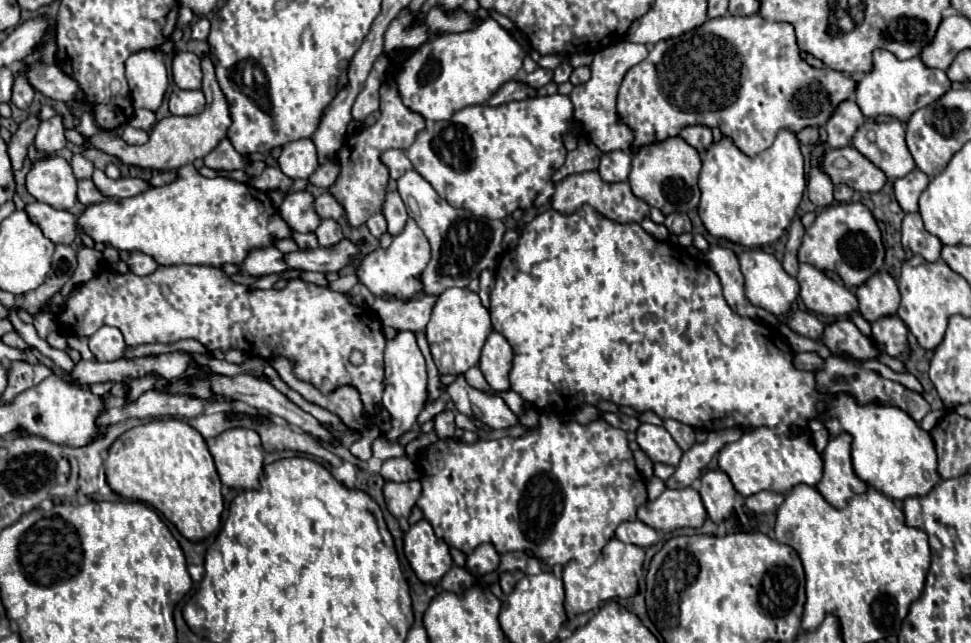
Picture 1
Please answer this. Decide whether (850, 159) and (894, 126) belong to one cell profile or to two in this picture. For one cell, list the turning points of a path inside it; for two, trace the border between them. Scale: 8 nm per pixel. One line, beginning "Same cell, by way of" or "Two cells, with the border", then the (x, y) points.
Two cells, with the border (849, 145), (860, 152), (865, 159), (870, 160), (876, 168), (884, 172), (887, 180)

